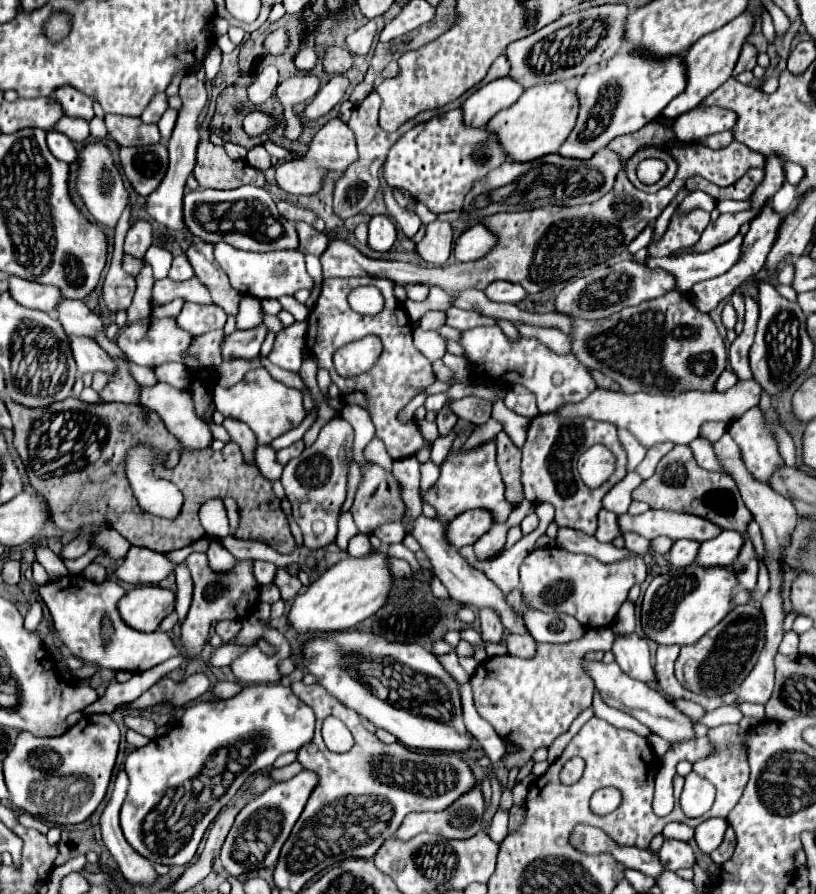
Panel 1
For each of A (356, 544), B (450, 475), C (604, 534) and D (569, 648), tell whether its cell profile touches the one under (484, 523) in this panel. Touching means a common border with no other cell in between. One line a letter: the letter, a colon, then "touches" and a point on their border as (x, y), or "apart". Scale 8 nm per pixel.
A: apart
B: touches (475, 508)
C: apart
D: apart

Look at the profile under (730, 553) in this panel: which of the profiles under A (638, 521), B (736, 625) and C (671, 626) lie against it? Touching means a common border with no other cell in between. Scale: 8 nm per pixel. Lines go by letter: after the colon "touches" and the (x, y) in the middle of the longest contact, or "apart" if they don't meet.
A: touches (712, 538)
B: apart
C: touches (712, 565)

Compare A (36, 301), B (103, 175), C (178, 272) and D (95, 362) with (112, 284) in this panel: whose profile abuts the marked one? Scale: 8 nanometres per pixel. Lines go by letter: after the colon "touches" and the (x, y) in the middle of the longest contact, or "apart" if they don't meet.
A: apart
B: touches (120, 215)
C: apart
D: apart

